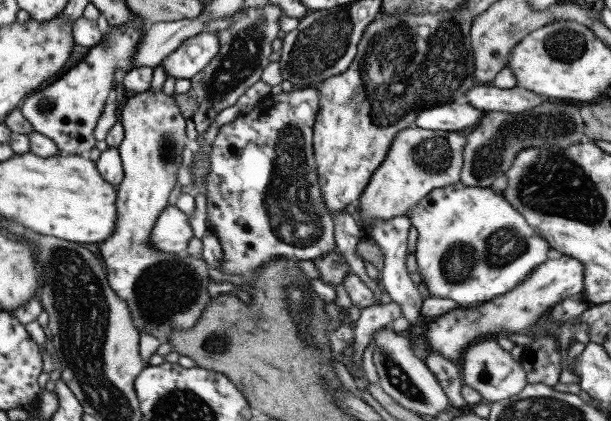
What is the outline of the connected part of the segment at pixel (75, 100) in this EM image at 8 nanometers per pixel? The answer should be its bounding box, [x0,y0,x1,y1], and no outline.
[20,19,146,156]

